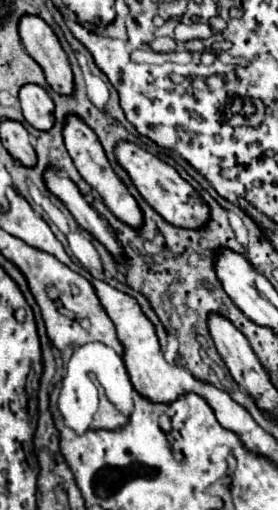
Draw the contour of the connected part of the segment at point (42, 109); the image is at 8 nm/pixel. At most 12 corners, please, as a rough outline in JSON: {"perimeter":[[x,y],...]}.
{"perimeter":[[38,85],[20,89],[24,119],[38,131],[54,127],[54,103]]}

